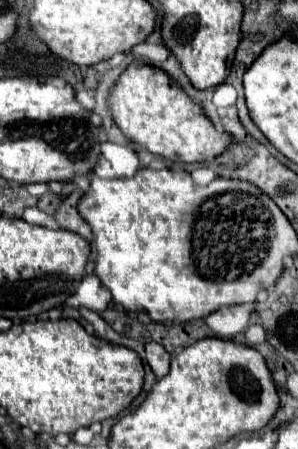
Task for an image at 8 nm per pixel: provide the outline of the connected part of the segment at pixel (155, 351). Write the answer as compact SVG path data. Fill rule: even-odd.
M148 342L146 344L146 362L152 368L152 372L162 378L168 374L170 368L170 354L164 350L162 344L158 342Z

